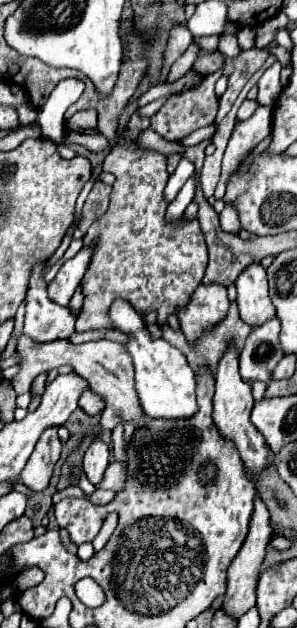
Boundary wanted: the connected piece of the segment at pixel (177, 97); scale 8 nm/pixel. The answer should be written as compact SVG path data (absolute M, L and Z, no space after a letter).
M221 70L207 74L203 78L203 82L197 88L191 90L183 90L179 94L173 94L167 98L167 102L161 106L161 110L157 114L151 116L151 130L155 130L157 134L161 134L165 140L173 140L173 142L181 142L185 136L189 136L193 130L209 126L215 122L217 116L217 94L215 94L215 82L219 80Z

